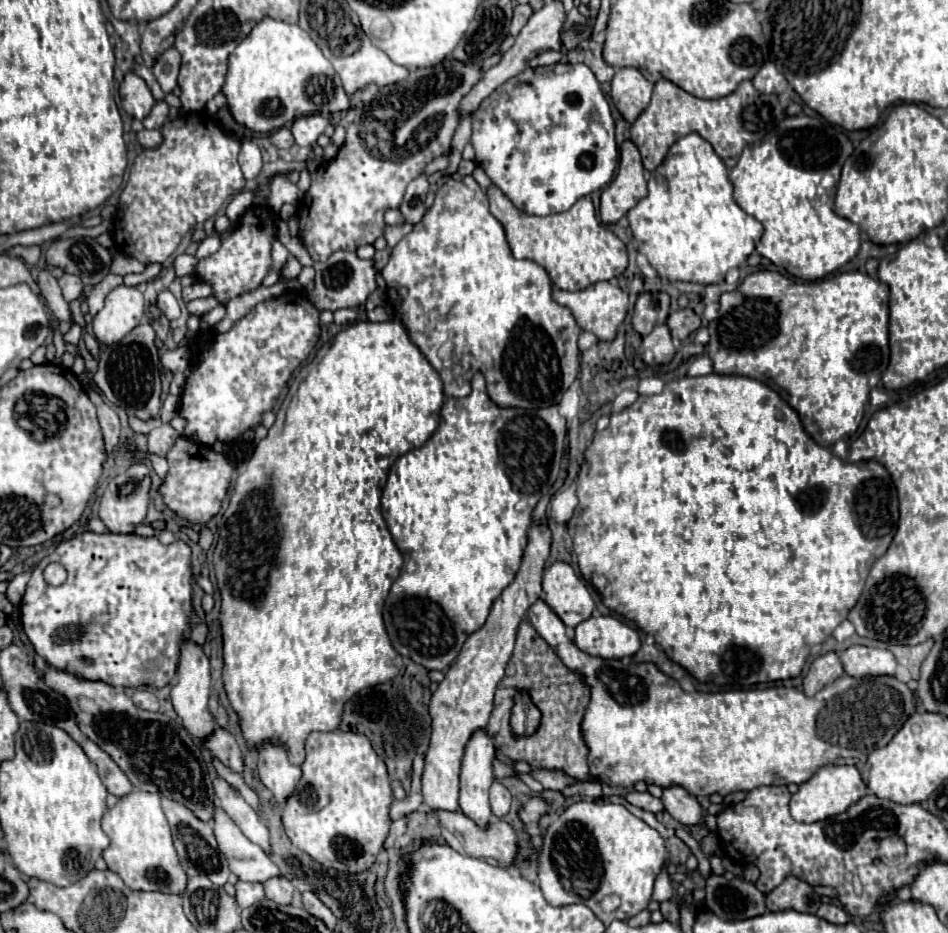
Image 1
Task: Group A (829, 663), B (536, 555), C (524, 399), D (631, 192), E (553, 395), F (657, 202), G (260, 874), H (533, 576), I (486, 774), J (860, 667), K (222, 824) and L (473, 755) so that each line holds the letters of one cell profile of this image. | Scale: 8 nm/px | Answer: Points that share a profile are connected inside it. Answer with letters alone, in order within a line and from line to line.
A
B H
C E
D
F
G K
I L
J

